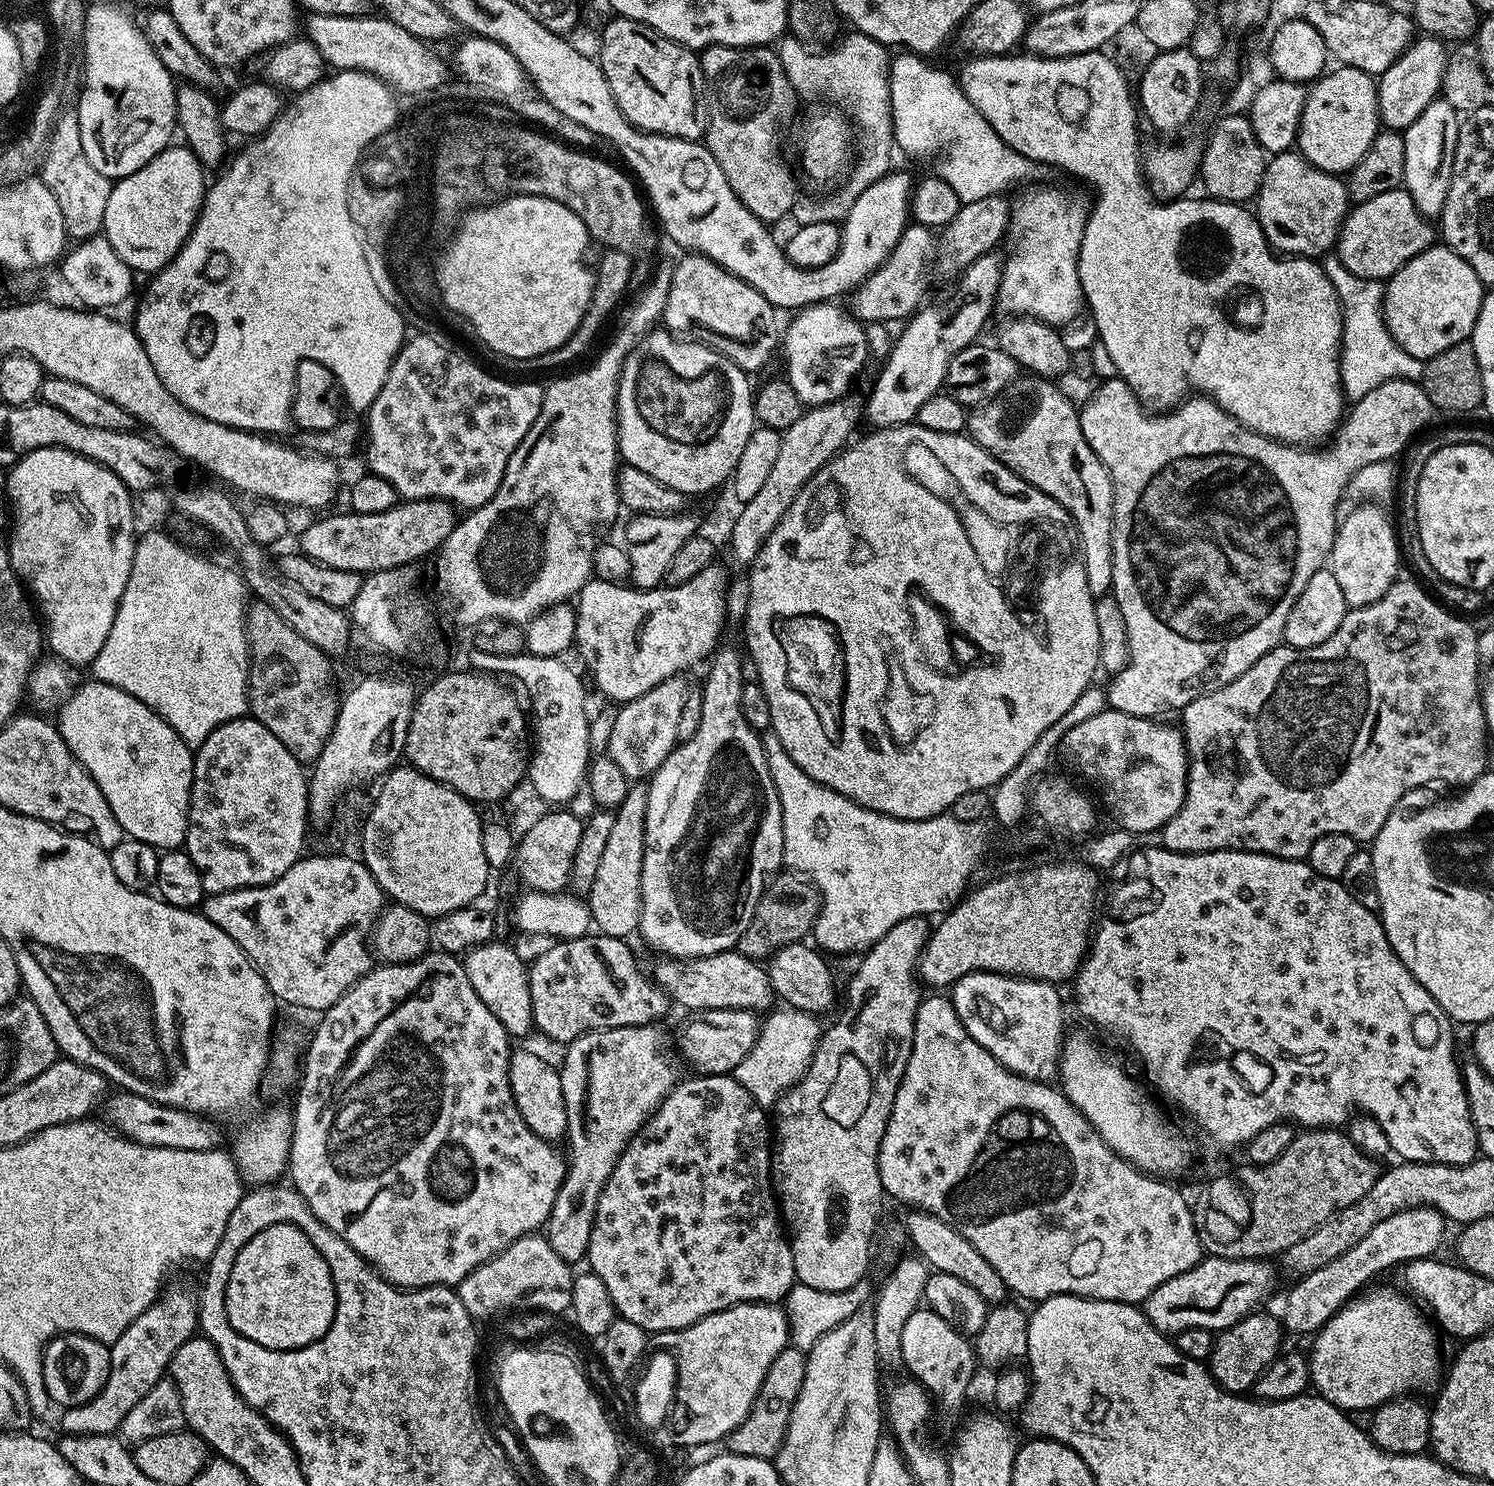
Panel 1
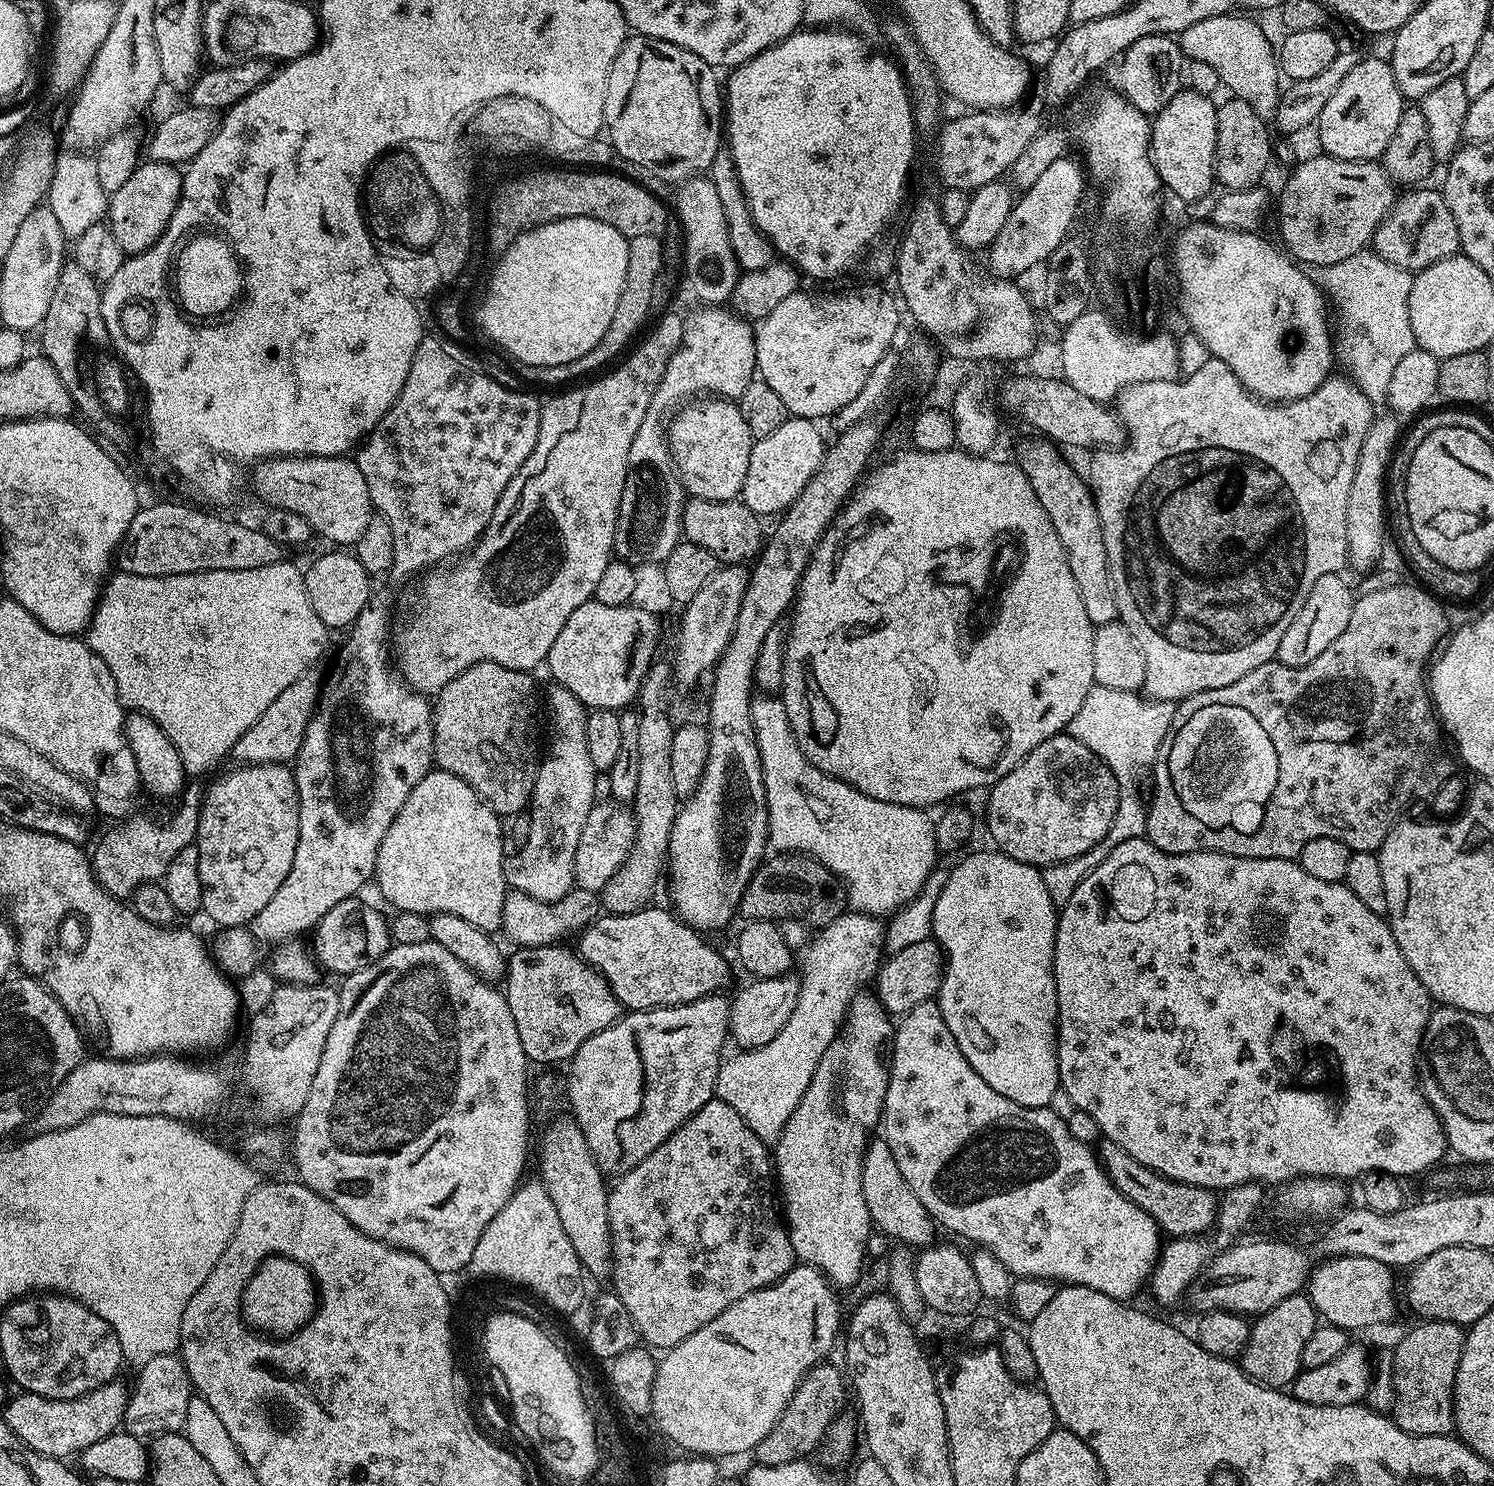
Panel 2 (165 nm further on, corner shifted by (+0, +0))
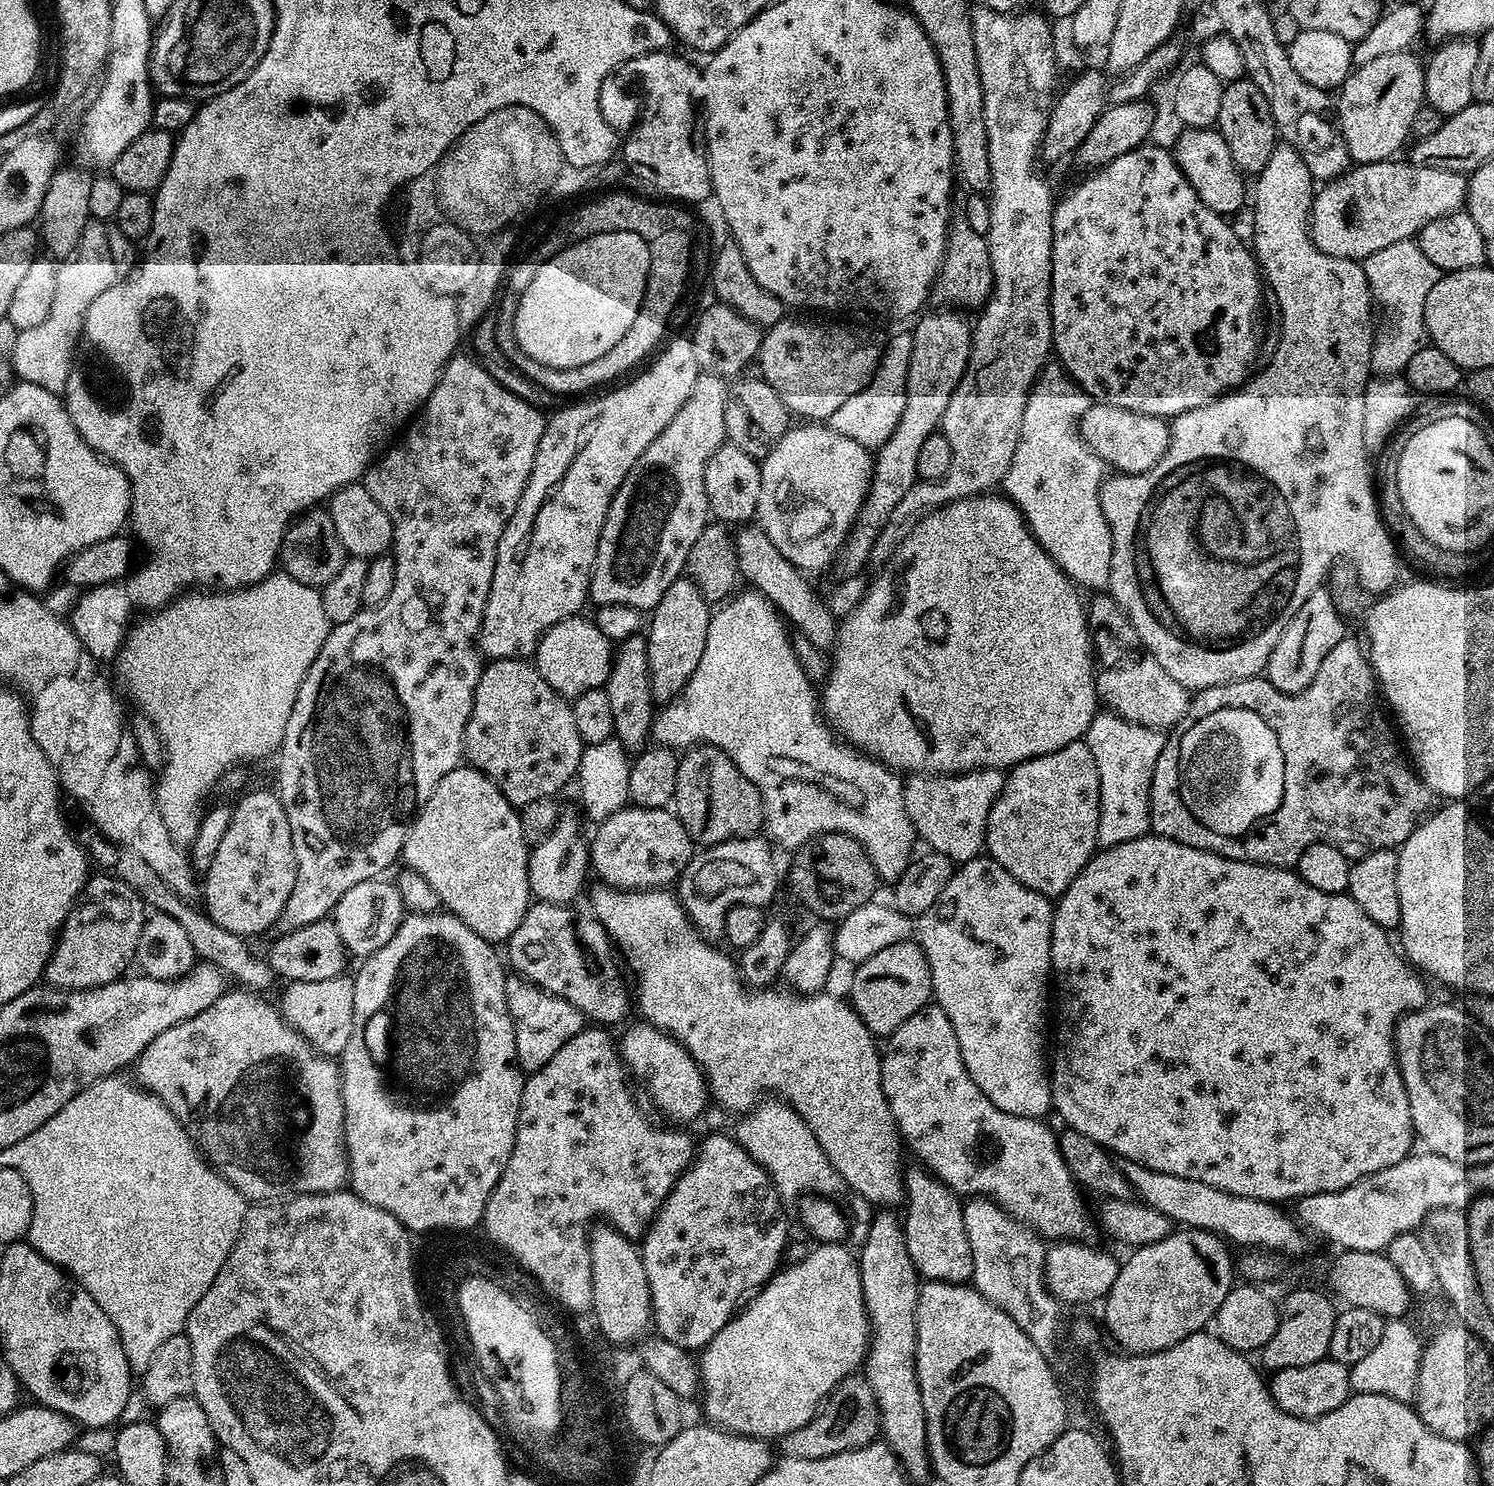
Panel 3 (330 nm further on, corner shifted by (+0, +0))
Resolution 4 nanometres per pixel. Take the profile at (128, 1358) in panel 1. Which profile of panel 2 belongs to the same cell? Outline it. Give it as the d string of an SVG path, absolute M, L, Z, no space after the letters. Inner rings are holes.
M120 1383L104 1384L76 1400L51 1400L33 1392L16 1394L20 1396L13 1395L7 1401L8 1409L2 1412L2 1419L25 1446L38 1454L72 1458L94 1446L94 1442L102 1442L102 1438L123 1425L130 1388Z

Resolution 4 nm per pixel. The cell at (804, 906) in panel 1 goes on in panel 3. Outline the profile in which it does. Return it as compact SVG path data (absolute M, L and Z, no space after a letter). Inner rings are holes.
M827 832L807 840L791 853L788 884L796 900L824 922L839 922L846 914L869 903L876 892L878 877L866 850L854 838L841 832Z

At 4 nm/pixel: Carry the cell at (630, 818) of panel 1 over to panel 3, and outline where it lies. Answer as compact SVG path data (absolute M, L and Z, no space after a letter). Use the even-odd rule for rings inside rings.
M681 578L670 582L670 590L662 594L656 608L651 609L652 621L646 624L648 642L648 670L652 699L656 702L675 700L686 686L688 679L702 662L702 650L706 650L706 630L712 621L709 601L694 586L694 582Z

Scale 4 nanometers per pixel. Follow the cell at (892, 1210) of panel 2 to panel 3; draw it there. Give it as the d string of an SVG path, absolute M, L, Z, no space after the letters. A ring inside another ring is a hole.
M597 883L596 889L592 892L591 915L608 931L608 939L612 941L617 949L620 948L628 955L628 964L632 967L632 972L636 975L636 992L634 988L634 1008L641 1012L643 1019L652 1024L655 1028L661 1028L663 1032L673 1036L681 1046L694 1058L694 1062L704 1074L708 1081L708 1091L711 1099L715 1101L721 1109L743 1114L756 1107L761 1099L760 1092L764 1094L778 1094L779 1099L791 1106L799 1116L810 1126L814 1138L822 1146L826 1158L838 1170L838 1174L844 1180L849 1189L856 1191L855 1195L861 1200L868 1201L873 1206L896 1206L905 1199L904 1195L904 1174L905 1165L900 1165L900 1148L902 1152L902 1141L900 1131L896 1129L896 1123L892 1117L890 1106L884 1097L882 1090L882 1078L880 1077L880 1062L882 1059L881 1049L876 1049L877 1037L872 1035L872 1031L862 1022L862 1018L850 1007L847 999L839 1000L836 996L828 996L827 991L813 992L811 994L801 994L791 990L779 992L779 987L769 986L759 990L746 990L746 985L738 971L738 964L735 959L727 956L729 953L723 947L713 946L704 939L693 927L687 914L687 910L680 903L680 898L675 891L664 888L646 888L643 890L625 890L623 888L610 888L606 884Z

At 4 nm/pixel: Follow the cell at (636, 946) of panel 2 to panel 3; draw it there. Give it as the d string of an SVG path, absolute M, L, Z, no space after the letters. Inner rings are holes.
M533 903L506 942L506 960L510 968L512 963L515 975L570 1002L589 1021L612 1026L608 1024L618 1023L628 1008L630 1012L630 992L620 981L608 931L591 915L579 916L574 908L567 904Z

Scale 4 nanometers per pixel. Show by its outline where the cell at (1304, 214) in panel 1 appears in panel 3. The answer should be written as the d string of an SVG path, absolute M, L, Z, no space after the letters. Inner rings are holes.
M1400 158L1391 160L1383 160L1382 162L1374 162L1373 164L1356 164L1349 167L1343 176L1336 180L1327 181L1323 185L1324 188L1315 193L1312 201L1312 218L1310 221L1310 231L1314 246L1318 246L1318 250L1322 250L1322 254L1330 254L1334 258L1346 258L1347 260L1359 260L1363 262L1367 256L1374 254L1374 250L1383 250L1385 246L1391 246L1393 242L1402 242L1403 240L1411 240L1419 237L1422 226L1426 226L1426 222L1434 222L1434 218L1442 218L1451 212L1459 212L1465 207L1468 198L1468 176L1463 172L1451 172L1450 170L1430 170L1430 166L1414 166L1411 162L1400 161Z

